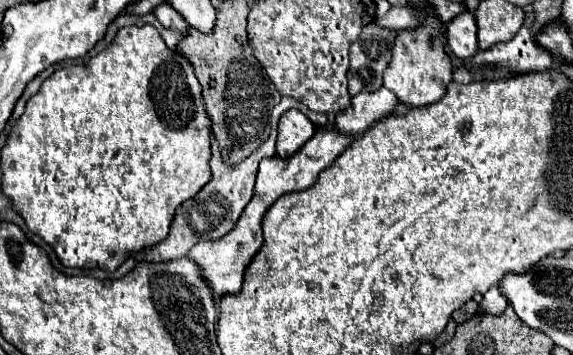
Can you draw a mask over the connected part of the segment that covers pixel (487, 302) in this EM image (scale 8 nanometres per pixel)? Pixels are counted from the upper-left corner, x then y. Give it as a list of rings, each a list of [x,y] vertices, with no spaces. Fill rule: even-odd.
[[[498,287],[484,293],[484,301],[480,303],[480,309],[484,313],[502,313],[506,307],[508,307],[508,301],[506,297],[502,297],[502,293],[498,293]]]

